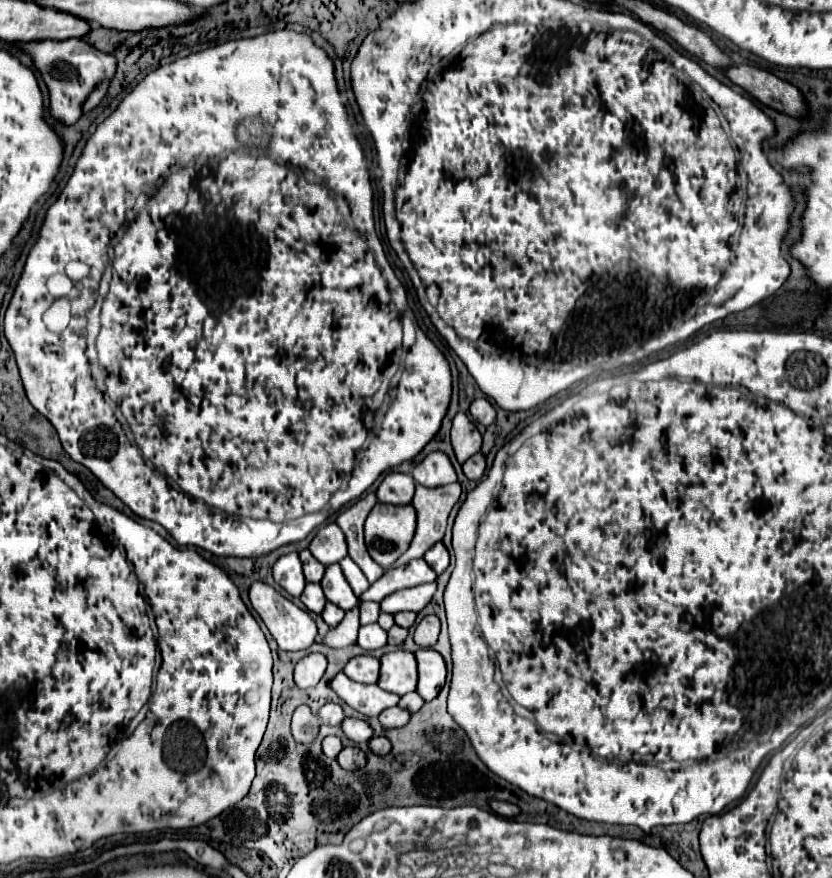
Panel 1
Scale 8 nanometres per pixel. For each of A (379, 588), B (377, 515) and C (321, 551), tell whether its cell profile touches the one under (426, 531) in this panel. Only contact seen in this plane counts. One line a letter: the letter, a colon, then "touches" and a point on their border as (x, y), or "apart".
A: touches (406, 563)
B: touches (412, 537)
C: apart

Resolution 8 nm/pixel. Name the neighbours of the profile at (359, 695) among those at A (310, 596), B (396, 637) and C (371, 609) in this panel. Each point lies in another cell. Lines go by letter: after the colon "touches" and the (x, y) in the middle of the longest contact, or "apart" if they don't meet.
A: apart
B: apart
C: apart

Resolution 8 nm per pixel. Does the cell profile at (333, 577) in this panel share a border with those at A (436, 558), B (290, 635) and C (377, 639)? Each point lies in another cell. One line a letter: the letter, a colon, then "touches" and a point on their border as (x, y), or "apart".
A: apart
B: apart
C: apart

